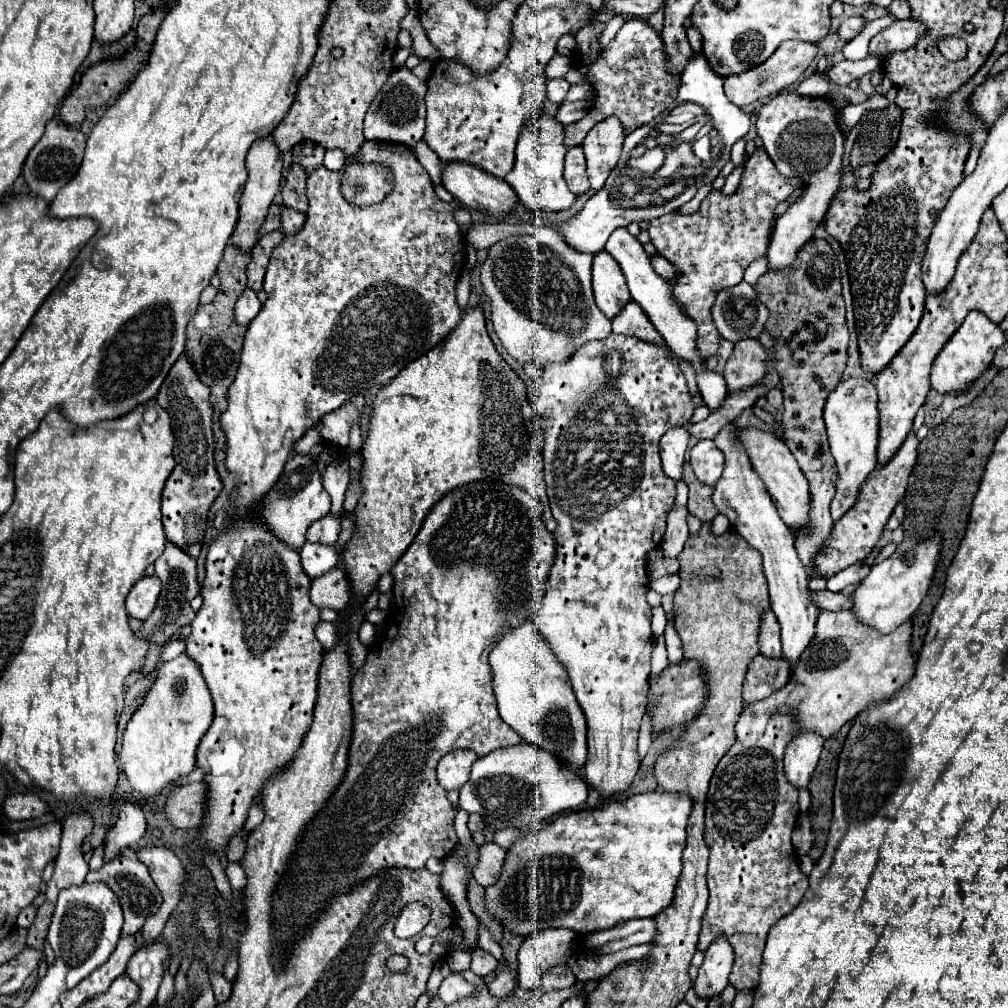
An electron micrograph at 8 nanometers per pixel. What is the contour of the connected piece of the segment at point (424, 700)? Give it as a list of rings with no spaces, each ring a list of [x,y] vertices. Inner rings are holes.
[[[475,480],[463,486],[457,486],[449,494],[445,494],[425,516],[425,522],[421,530],[417,532],[415,540],[407,548],[407,552],[399,558],[399,562],[391,568],[391,574],[395,578],[393,584],[393,608],[391,608],[391,622],[385,632],[385,640],[373,648],[367,656],[367,662],[363,668],[355,674],[353,686],[351,686],[351,706],[353,706],[353,734],[349,742],[349,760],[347,760],[347,772],[337,786],[337,790],[329,796],[327,804],[319,814],[313,816],[313,820],[305,826],[301,840],[297,844],[297,850],[281,878],[281,882],[275,888],[275,894],[271,898],[273,902],[273,922],[271,922],[271,962],[277,972],[283,970],[283,964],[287,960],[287,954],[291,950],[291,944],[307,934],[309,926],[315,922],[315,918],[321,914],[321,910],[341,894],[351,892],[357,888],[357,884],[367,882],[369,878],[381,874],[385,868],[409,868],[417,870],[423,868],[429,858],[447,858],[455,846],[457,846],[457,834],[453,828],[453,818],[457,808],[447,800],[447,790],[441,788],[441,784],[435,778],[435,766],[439,758],[443,758],[447,752],[455,748],[471,748],[477,756],[485,756],[497,748],[519,744],[521,738],[517,732],[513,732],[511,726],[507,726],[497,708],[495,708],[495,694],[491,686],[491,668],[487,662],[489,652],[493,650],[495,640],[499,640],[507,630],[517,626],[519,622],[535,618],[535,610],[539,610],[539,602],[543,598],[543,580],[549,574],[551,562],[555,558],[555,540],[553,534],[547,532],[543,518],[541,518],[541,504],[527,494],[519,486],[509,486],[493,480]]]

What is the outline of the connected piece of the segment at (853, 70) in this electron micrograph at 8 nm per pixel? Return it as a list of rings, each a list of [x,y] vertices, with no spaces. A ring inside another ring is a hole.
[[[867,56],[865,60],[857,60],[857,62],[843,60],[839,64],[833,64],[833,68],[827,74],[835,86],[849,86],[853,80],[859,80],[861,76],[875,72],[877,68],[879,68],[879,58]]]

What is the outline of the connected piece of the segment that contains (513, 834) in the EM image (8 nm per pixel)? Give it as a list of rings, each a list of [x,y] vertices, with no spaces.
[[[511,828],[495,832],[495,838],[493,838],[493,842],[505,850],[509,850],[513,846],[513,842],[517,842],[517,840],[519,840],[519,830],[511,830]]]

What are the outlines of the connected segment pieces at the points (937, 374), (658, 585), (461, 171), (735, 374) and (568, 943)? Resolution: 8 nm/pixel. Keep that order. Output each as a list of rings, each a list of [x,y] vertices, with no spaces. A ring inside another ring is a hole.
[[[973,310],[971,314],[967,314],[961,328],[951,336],[947,346],[939,352],[939,358],[935,358],[931,372],[931,388],[935,388],[939,394],[963,394],[983,376],[983,372],[991,366],[997,348],[1003,344],[1005,332],[989,318],[983,318],[983,314]]]
[[[671,574],[671,576],[663,576],[663,578],[655,580],[655,582],[651,582],[651,588],[655,592],[659,592],[659,594],[673,594],[673,592],[677,592],[679,584],[681,584],[679,574]]]
[[[443,162],[443,186],[467,208],[483,210],[485,214],[499,216],[499,218],[511,214],[511,210],[517,204],[517,194],[513,192],[513,188],[505,180],[495,178],[495,176],[487,174],[485,170],[479,170],[475,166],[467,166],[465,162],[457,162],[457,164],[455,162],[453,164]]]
[[[751,338],[735,342],[735,348],[727,360],[723,370],[723,378],[727,376],[727,388],[731,392],[745,390],[763,380],[769,356],[767,350]]]
[[[547,928],[530,934],[525,938],[519,948],[519,986],[523,990],[531,990],[539,986],[545,972],[557,964],[565,964],[571,954],[575,954],[575,936],[567,928]]]

